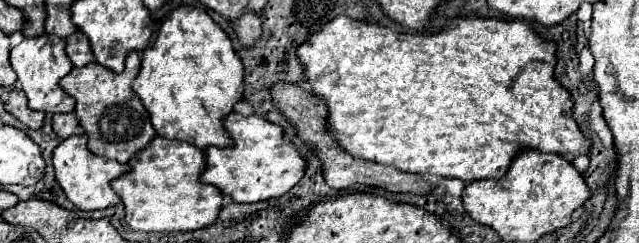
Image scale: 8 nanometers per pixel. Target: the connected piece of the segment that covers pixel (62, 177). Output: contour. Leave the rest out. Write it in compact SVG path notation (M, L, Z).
M70 136L68 140L64 140L56 150L54 150L54 170L56 170L56 180L62 186L62 190L66 192L68 200L84 212L92 212L92 210L104 210L108 206L114 206L120 202L120 196L112 190L110 182L120 178L122 174L130 172L128 164L120 164L102 156L96 156L88 150L86 146L88 136Z

